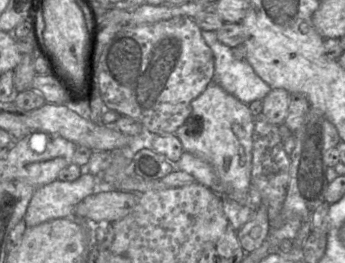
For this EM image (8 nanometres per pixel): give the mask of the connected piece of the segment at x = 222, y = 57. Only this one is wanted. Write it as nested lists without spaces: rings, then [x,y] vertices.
[[[202,30],[201,34],[213,52],[213,82],[247,105],[255,100],[263,100],[272,88],[252,66],[246,60],[236,59],[232,48],[221,43],[215,31]]]

